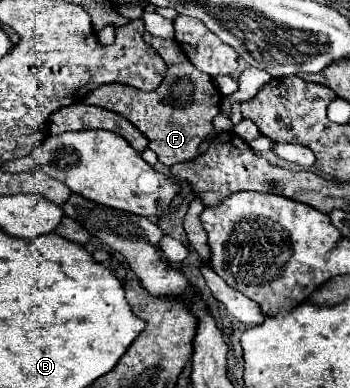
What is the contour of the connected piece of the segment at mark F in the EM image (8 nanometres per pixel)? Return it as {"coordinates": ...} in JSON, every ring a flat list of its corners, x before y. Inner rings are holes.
{"coordinates":[[147,31,143,37,151,47,155,47,155,51,167,63,167,76,162,84,151,93,145,93,135,87,129,87,129,85,101,85,85,97,85,103,115,111,115,113,123,115,127,121,131,121,139,131,143,131,149,137,149,149,153,149,157,153,159,163,169,167,179,161,195,159,201,153,201,143,205,139,209,139,209,135,213,133,213,117,219,113,221,93,217,91,217,87,209,75,201,73,187,61,185,53,179,49,179,45,173,39,157,39],[179,77,191,79,191,83,197,87,197,95,193,97,193,103,183,109,161,103,165,93,169,93,169,85,173,85,175,79,179,79]]}

